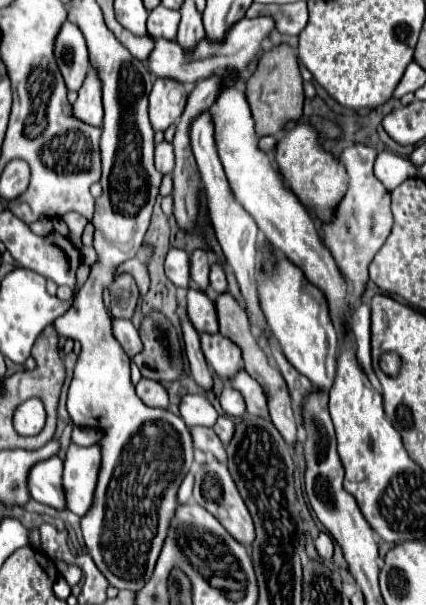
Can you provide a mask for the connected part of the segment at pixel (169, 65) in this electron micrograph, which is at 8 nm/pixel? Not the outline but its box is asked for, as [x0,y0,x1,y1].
[147,16,275,84]

